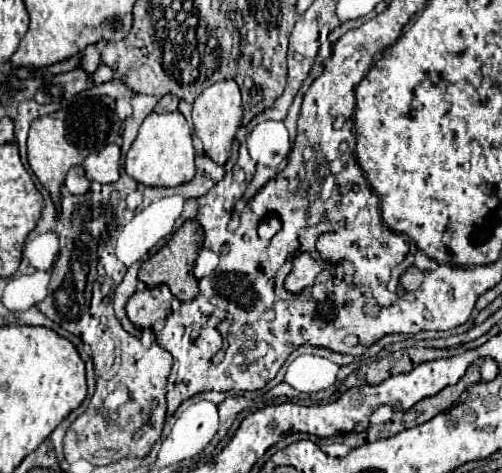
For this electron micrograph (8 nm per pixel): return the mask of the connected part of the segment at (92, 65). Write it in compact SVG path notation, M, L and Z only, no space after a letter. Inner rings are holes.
M89 46L81 56L81 66L79 68L83 68L85 72L91 74L91 72L97 70L97 66L99 66L99 50L97 50L97 46Z

